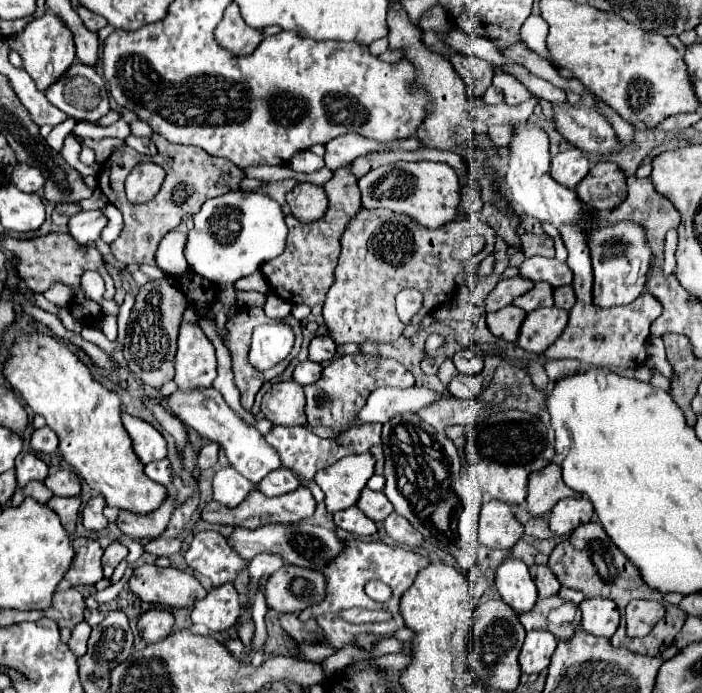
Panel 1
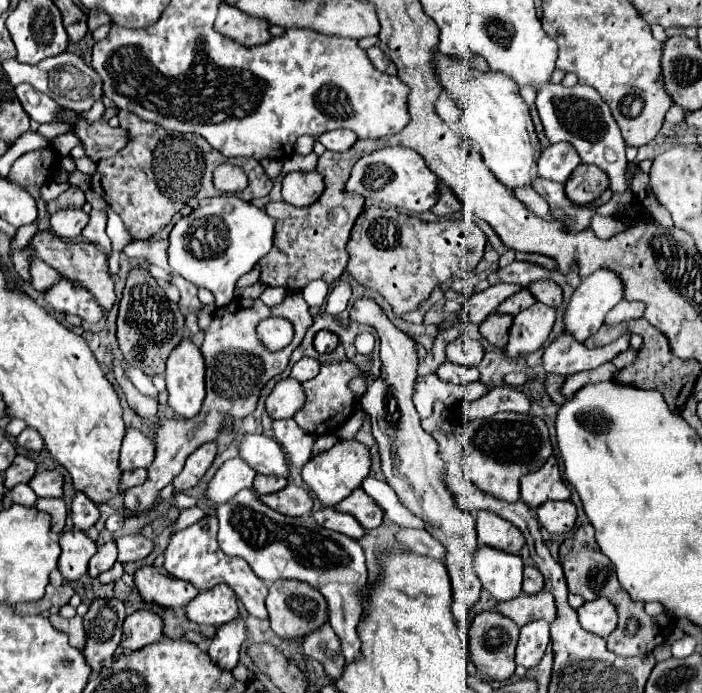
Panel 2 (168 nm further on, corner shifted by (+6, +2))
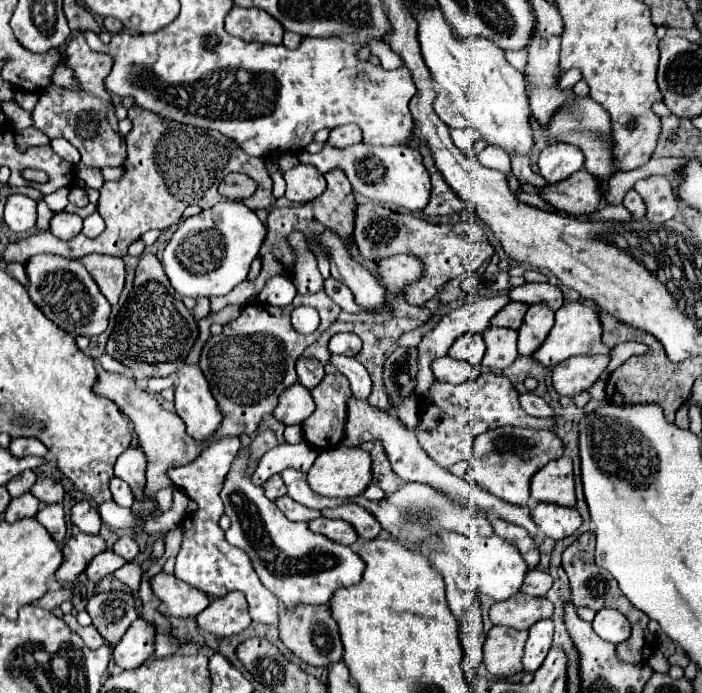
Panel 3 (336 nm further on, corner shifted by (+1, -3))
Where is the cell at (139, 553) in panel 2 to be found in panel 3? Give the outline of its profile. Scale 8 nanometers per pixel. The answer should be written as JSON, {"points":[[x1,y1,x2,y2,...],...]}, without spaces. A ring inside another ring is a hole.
{"points":[[128,536,118,538,116,544,112,546,112,550,114,550,116,554,120,554,122,558,126,558,126,562,132,562,132,560,138,556,138,544,136,544,132,538,128,538]]}

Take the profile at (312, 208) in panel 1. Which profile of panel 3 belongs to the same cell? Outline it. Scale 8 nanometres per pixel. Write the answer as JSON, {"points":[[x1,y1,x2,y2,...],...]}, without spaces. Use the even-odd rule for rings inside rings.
{"points":[[298,164,286,170,282,176,286,180,284,196,292,202,310,202,318,198,326,188,324,176,310,164]]}

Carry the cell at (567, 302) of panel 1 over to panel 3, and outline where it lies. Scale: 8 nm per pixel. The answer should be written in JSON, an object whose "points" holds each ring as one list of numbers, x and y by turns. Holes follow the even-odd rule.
{"points":[[524,284,518,288,512,288,508,292,508,298,514,302,524,302,524,304,538,304,544,302,548,304,552,310,558,310,564,300,562,300,562,292,560,288,552,286,552,284]]}

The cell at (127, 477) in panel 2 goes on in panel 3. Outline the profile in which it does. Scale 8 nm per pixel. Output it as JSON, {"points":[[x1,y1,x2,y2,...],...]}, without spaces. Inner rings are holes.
{"points":[[112,478,110,480,110,492,112,492,112,498,118,506,124,506,124,508,130,508,134,504,134,494,130,490,130,486,120,480,120,478]]}

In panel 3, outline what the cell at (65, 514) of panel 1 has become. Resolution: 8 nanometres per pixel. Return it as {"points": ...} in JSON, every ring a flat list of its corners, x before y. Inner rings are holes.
{"points":[[48,504,48,506,42,506,36,514,36,520,48,528,50,536,60,544,66,536,66,522,64,522,64,510,62,510,62,504]]}

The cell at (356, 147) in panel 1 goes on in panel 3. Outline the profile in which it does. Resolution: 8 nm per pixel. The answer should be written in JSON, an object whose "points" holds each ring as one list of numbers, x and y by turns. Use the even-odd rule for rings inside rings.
{"points":[[344,124,344,126,338,126,330,132,330,138,328,142,336,148,346,148,346,146,352,146,352,144,358,144,362,140,362,130,356,126,356,124]]}

